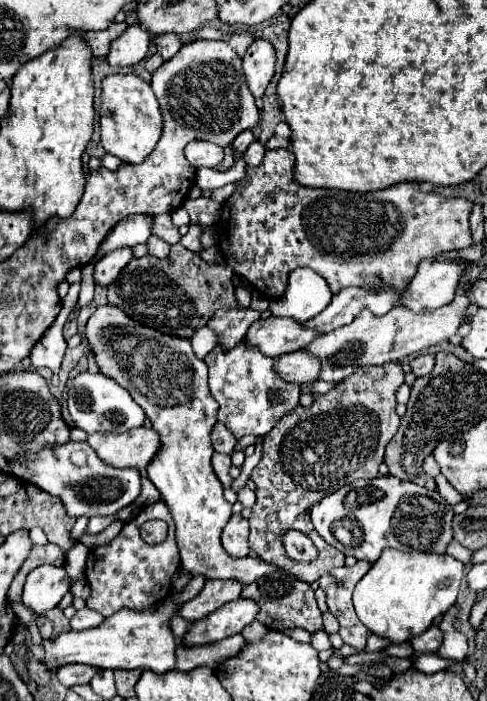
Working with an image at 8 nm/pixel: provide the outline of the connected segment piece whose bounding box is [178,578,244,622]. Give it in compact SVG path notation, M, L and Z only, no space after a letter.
M234 578L230 580L206 580L202 592L192 598L190 602L182 604L178 614L190 622L200 620L204 616L208 616L210 612L214 612L216 608L220 608L226 602L232 602L236 598L240 598L244 584L236 582Z

